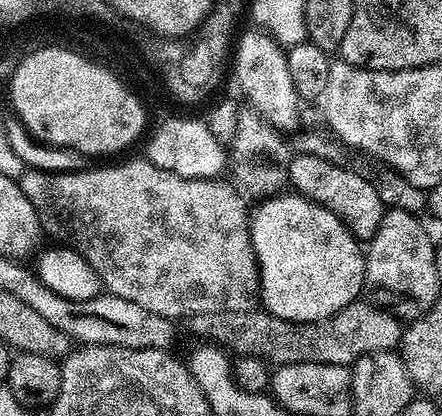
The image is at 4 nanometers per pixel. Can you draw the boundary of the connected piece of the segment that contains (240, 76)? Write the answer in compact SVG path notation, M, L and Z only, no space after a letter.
M260 29L245 30L234 47L234 71L236 83L248 98L247 106L257 111L265 121L281 133L289 133L300 123L302 100L290 81L288 56L271 35Z

